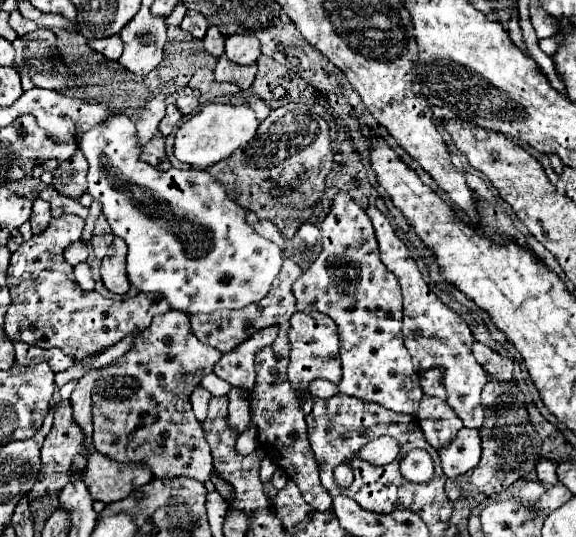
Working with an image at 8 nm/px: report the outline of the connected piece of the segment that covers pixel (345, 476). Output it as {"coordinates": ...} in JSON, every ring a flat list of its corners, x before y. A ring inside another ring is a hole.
{"coordinates":[[338,465,334,469,334,481,338,487,348,487,353,480,354,475,352,475,352,469,348,465]]}

